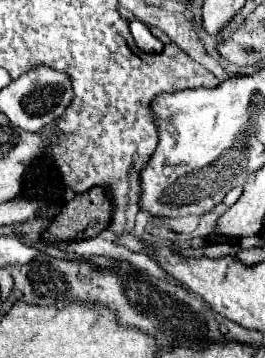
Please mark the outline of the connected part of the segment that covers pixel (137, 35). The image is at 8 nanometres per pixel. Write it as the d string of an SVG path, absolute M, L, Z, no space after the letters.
M140 20L130 22L130 32L132 32L132 36L134 36L134 40L136 40L136 44L138 44L140 50L150 52L150 54L162 52L164 44L162 44L160 40L156 40L156 38L150 34L150 30L146 28L146 24L142 24Z

